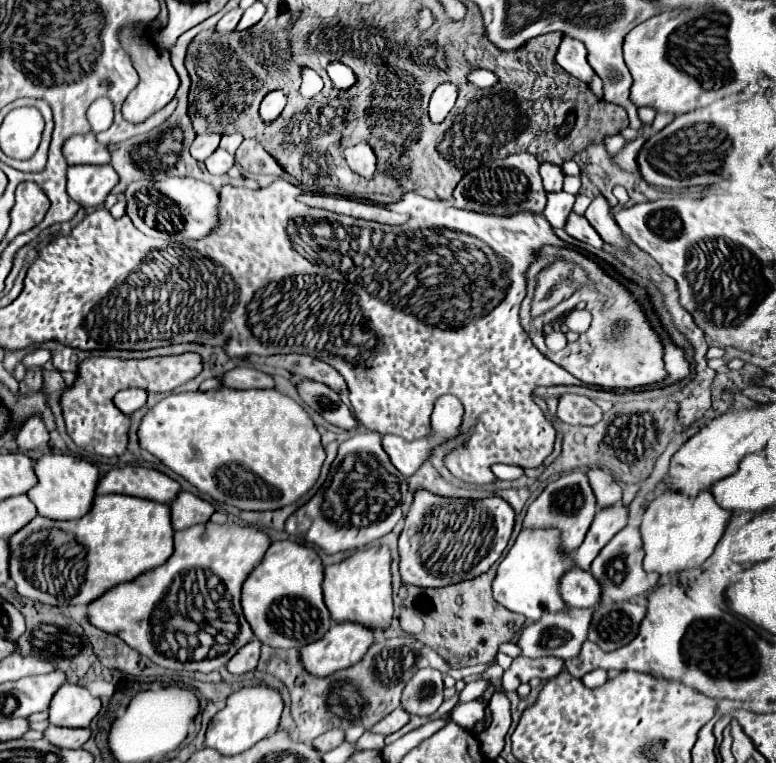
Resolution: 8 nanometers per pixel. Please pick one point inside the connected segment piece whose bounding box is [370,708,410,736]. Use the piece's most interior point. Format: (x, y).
(395, 720)

